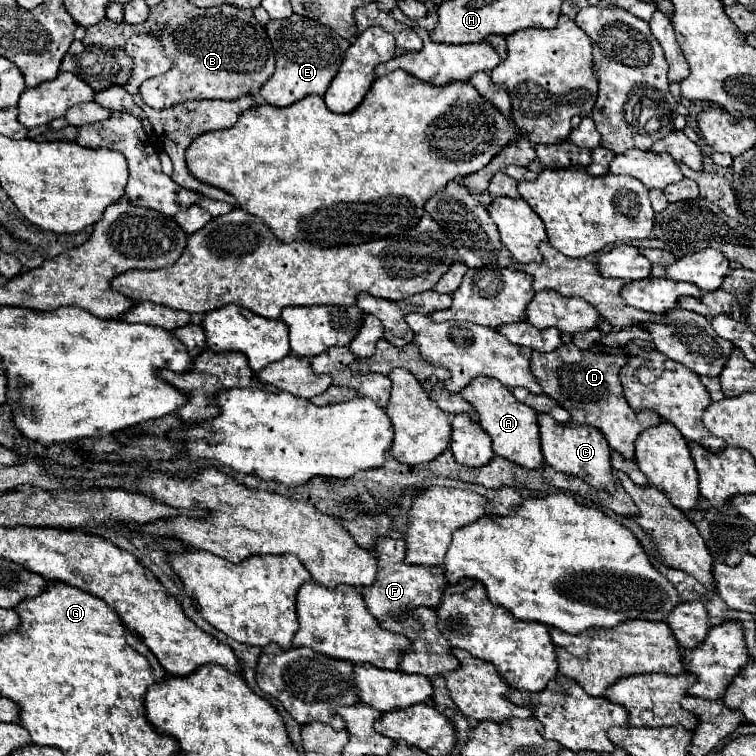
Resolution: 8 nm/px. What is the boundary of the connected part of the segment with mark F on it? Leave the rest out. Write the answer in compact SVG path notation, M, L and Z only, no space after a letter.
M382 536L376 540L372 554L378 560L378 572L374 584L360 590L370 614L376 620L396 618L406 614L416 606L430 606L436 608L442 596L442 588L446 588L446 578L440 566L410 566L404 562L404 542L400 538Z

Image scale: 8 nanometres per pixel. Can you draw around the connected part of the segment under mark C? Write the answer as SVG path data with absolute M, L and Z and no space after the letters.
M550 414L538 416L540 424L540 438L542 438L542 454L546 464L550 464L554 470L578 476L584 482L588 482L596 490L608 490L614 492L614 472L610 466L610 446L602 432L598 432L592 426L580 426L570 422L568 426L558 426Z

